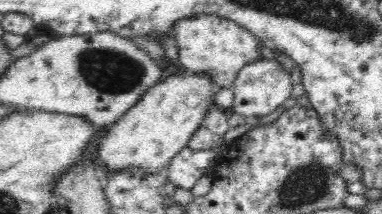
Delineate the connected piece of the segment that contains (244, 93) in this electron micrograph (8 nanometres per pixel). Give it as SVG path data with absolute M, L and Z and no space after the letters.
M261 58L245 66L237 76L233 84L234 101L230 112L246 118L251 116L267 116L275 108L281 106L285 100L291 98L291 73L284 70L276 60Z

